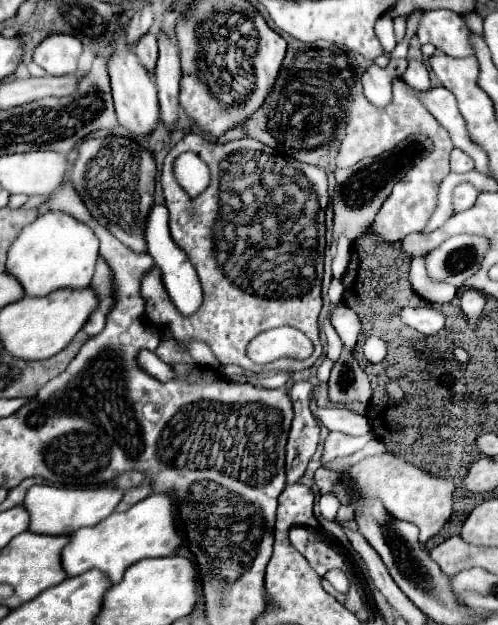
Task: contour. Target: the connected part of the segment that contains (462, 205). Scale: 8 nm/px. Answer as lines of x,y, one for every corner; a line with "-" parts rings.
459,184
453,192
453,212
463,212
471,208
477,200
477,190
471,184

